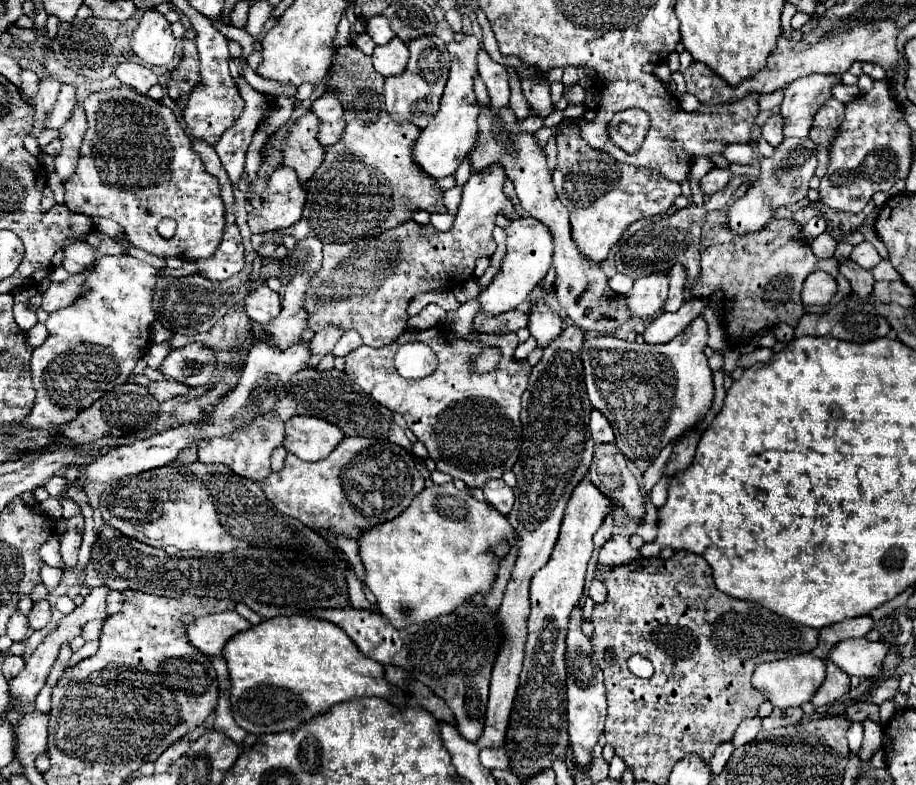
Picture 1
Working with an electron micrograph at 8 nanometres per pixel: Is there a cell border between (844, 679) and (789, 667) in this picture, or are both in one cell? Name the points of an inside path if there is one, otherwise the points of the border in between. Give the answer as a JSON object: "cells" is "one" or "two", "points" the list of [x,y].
{"cells":"two","points":[[811,701],[812,696],[814,696],[814,692],[818,691],[818,688],[822,685],[822,682],[824,682],[825,680],[825,661]]}

